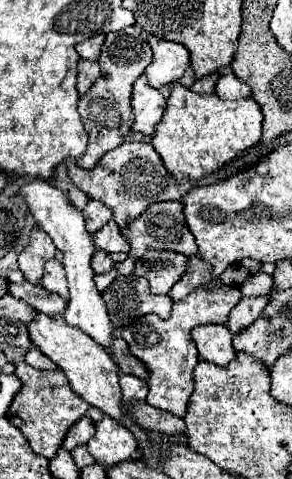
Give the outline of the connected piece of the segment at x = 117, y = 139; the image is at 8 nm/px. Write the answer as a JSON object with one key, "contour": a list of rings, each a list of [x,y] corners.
{"contour":[[[125,27],[119,33],[107,33],[107,39],[103,43],[103,55],[99,59],[101,67],[101,77],[97,79],[97,85],[89,89],[89,95],[79,99],[79,113],[85,123],[85,131],[89,135],[89,145],[87,151],[75,161],[77,167],[81,169],[91,169],[99,163],[99,159],[119,147],[131,133],[131,123],[133,123],[133,113],[129,107],[131,99],[131,87],[139,75],[147,69],[151,63],[153,53],[141,31],[135,27]]]}

